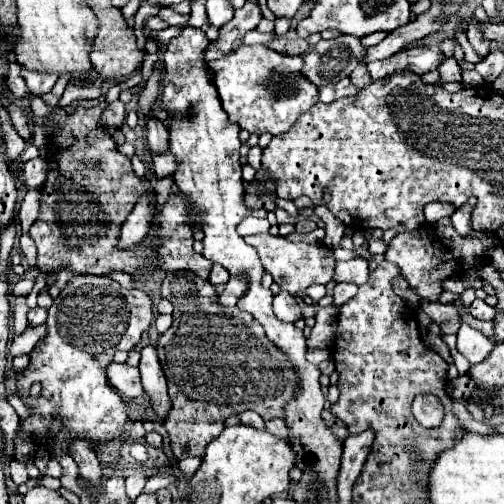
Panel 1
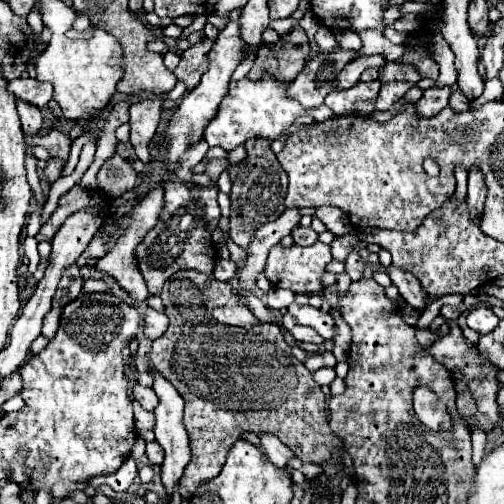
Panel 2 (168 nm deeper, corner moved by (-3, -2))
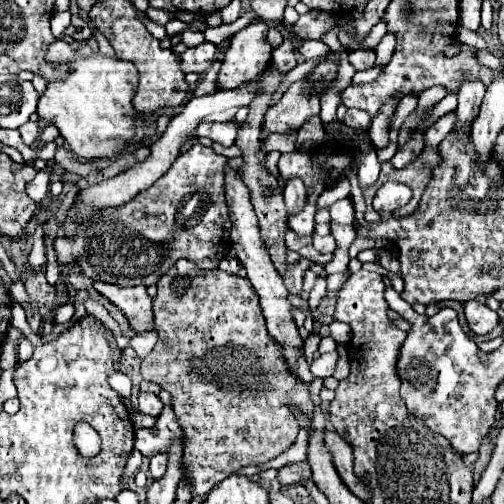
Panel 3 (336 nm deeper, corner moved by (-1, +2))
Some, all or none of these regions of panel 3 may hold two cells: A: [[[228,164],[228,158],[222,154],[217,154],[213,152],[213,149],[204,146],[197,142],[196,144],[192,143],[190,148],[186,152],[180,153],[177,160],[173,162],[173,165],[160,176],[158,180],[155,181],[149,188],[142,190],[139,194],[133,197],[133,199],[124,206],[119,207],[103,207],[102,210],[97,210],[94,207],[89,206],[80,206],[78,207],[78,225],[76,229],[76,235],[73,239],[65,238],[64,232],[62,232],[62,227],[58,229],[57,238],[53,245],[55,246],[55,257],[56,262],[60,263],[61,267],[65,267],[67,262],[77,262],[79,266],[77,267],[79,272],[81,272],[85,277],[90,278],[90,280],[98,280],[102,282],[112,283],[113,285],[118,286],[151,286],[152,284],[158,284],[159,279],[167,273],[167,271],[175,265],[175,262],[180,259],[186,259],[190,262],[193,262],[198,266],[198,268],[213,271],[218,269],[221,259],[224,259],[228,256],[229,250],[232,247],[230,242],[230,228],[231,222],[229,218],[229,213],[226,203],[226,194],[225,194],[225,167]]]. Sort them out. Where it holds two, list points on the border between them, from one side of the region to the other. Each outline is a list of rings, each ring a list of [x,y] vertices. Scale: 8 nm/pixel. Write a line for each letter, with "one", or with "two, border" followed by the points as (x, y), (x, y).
A: one

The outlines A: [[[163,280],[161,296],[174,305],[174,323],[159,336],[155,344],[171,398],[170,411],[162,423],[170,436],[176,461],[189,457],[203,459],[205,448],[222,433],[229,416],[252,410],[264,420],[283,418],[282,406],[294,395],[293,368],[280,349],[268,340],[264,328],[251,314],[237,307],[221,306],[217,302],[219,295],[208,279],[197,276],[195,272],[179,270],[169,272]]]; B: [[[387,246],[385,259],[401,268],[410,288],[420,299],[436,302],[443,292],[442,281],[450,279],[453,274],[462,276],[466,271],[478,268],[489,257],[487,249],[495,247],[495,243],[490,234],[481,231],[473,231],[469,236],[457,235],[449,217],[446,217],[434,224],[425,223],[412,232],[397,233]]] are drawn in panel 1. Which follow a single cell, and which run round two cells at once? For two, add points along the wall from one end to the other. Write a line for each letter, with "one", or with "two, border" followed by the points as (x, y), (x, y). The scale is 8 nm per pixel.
A: one
B: one

